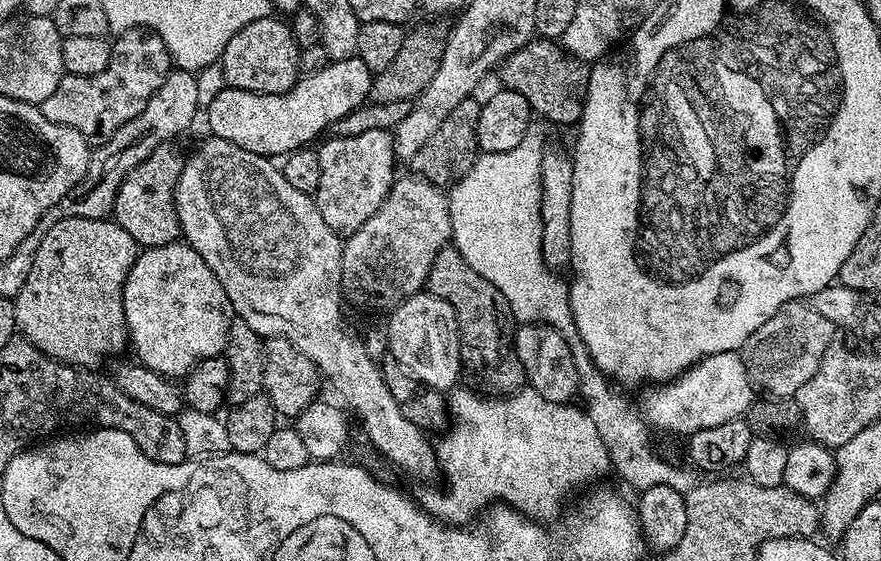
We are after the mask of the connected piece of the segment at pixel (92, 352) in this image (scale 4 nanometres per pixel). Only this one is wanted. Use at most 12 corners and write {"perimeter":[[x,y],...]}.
{"perimeter":[[54,222],[14,298],[19,335],[91,369],[129,347],[138,246]]}

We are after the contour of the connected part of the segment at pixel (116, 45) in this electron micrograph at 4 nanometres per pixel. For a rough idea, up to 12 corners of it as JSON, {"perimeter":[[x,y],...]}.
{"perimeter":[[131,28],[106,70],[65,74],[38,107],[104,142],[173,71],[160,36]]}

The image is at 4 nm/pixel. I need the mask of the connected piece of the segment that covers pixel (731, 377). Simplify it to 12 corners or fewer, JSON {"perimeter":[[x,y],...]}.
{"perimeter":[[739,351],[719,352],[642,398],[645,421],[691,434],[754,399]]}

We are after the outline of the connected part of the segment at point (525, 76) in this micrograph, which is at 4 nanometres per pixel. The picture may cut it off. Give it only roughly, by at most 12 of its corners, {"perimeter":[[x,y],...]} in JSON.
{"perimeter":[[559,43],[508,56],[501,85],[539,117],[579,123],[590,70]]}

